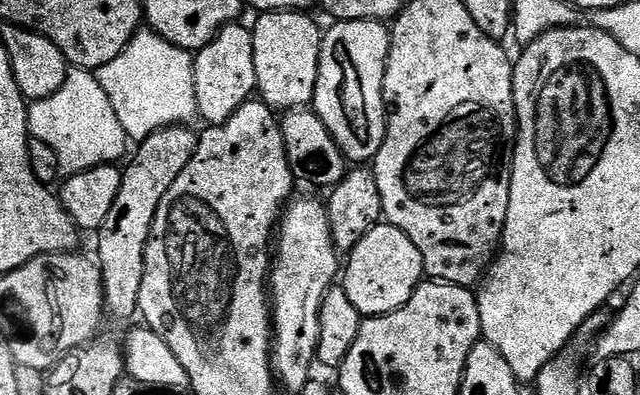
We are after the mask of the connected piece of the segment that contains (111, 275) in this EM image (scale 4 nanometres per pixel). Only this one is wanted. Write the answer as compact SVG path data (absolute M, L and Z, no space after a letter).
M184 125L166 127L158 130L139 142L139 147L131 159L128 167L124 167L121 177L120 191L116 195L112 210L108 217L104 217L104 225L96 232L98 239L98 255L96 262L102 272L102 297L104 311L107 316L114 319L130 319L139 314L140 285L144 281L144 261L146 260L146 246L150 240L150 226L156 217L156 209L160 209L160 201L164 194L172 187L172 182L184 171L185 165L191 161L198 147L198 135L191 132L191 128Z

